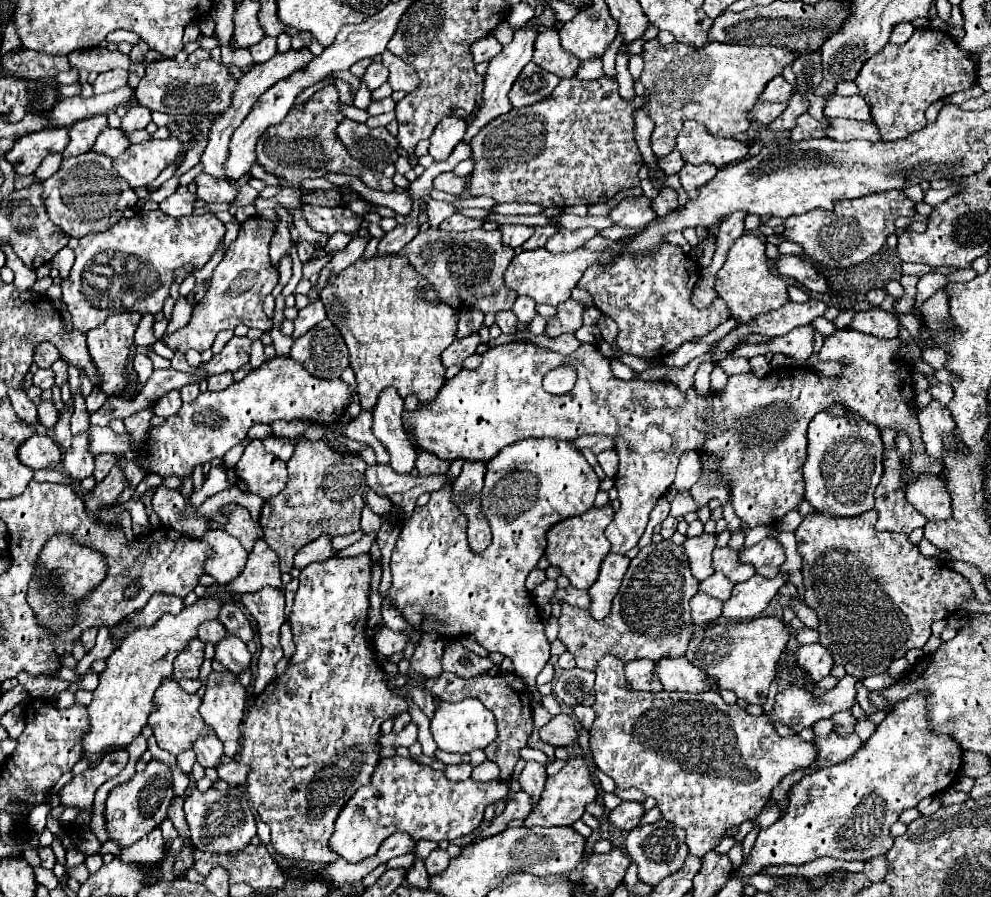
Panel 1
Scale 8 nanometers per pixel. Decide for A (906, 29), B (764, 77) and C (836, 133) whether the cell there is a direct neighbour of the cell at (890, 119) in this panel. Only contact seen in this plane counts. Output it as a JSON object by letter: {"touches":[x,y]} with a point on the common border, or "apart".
{"A":{"touches":[905,42]},"B":"apart","C":{"touches":[878,130]}}

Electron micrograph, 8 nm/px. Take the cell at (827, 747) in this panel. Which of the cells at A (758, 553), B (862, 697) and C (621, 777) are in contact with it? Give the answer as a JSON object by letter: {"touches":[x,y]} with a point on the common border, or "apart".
{"A":"apart","B":"apart","C":{"touches":[817,752]}}

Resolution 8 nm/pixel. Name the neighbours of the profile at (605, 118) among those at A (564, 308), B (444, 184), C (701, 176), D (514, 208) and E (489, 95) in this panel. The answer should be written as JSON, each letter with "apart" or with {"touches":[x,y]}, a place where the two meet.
{"A":"apart","B":{"touches":[467,186]},"C":"apart","D":{"touches":[522,203]},"E":{"touches":[488,123]}}

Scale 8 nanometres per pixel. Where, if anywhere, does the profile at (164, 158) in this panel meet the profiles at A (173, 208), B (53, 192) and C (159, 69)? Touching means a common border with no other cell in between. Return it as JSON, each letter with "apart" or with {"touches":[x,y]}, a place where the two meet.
{"A":"apart","B":{"touches":[121,176]},"C":"apart"}

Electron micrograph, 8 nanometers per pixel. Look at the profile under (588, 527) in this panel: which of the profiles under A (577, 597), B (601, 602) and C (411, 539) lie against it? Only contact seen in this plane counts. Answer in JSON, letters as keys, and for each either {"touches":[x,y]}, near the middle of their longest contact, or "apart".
{"A":{"touches":[578,588]},"B":{"touches":[599,571]},"C":{"touches":[559,522]}}

